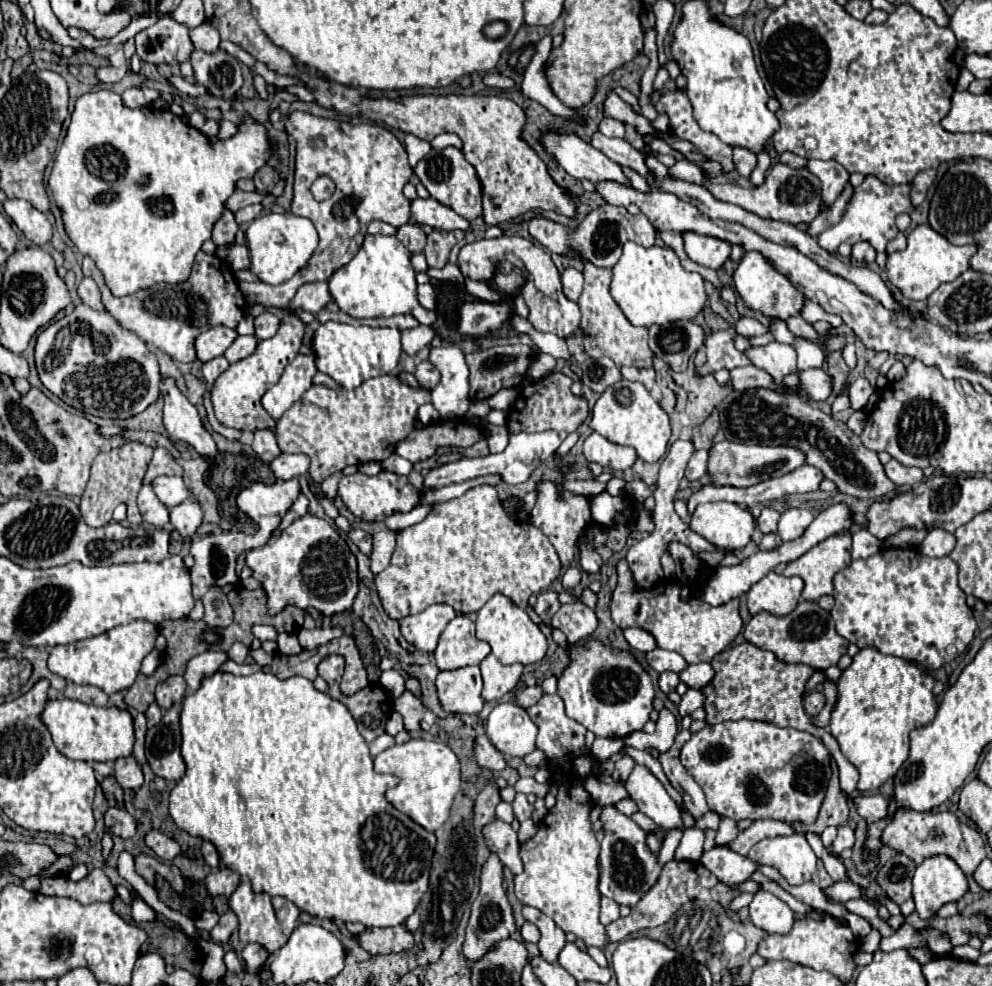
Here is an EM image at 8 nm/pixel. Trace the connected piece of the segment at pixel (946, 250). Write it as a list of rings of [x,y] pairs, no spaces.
[[[919,225],[907,235],[907,249],[901,253],[891,253],[887,257],[887,279],[893,287],[897,287],[903,293],[903,297],[913,301],[927,299],[941,283],[955,281],[963,271],[969,269],[969,259],[975,253],[975,249],[975,245],[951,245],[929,225]]]

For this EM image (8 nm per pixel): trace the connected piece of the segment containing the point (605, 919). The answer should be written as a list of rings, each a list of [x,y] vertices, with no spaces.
[[[601,897],[601,923],[609,925],[617,919],[619,919],[619,905],[609,897]]]

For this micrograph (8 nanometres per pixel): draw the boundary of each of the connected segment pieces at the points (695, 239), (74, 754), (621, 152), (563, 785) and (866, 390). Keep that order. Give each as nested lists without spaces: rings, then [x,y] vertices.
[[[685,231],[683,241],[685,241],[687,257],[699,265],[711,267],[713,271],[721,269],[731,253],[731,245],[727,241],[721,241],[717,237],[709,237],[709,235]]]
[[[73,699],[49,701],[43,711],[43,721],[49,727],[57,749],[69,759],[81,761],[115,761],[133,753],[133,717],[127,709],[95,707]]]
[[[597,131],[597,133],[591,137],[591,143],[593,143],[593,147],[601,149],[611,161],[635,169],[635,171],[641,173],[645,179],[651,179],[651,177],[653,177],[653,173],[645,167],[645,157],[643,157],[635,147],[631,147],[625,139],[611,139],[611,137],[605,137],[605,135],[601,135],[601,133]]]
[[[543,695],[531,709],[527,709],[533,723],[539,727],[537,747],[547,753],[547,757],[559,759],[559,769],[553,773],[555,783],[559,783],[557,805],[549,809],[541,821],[535,837],[521,845],[521,859],[525,869],[515,877],[515,895],[523,905],[537,907],[547,917],[551,917],[565,933],[573,933],[587,947],[605,949],[607,933],[599,923],[599,843],[591,829],[589,811],[591,799],[583,789],[583,779],[593,775],[593,759],[581,755],[585,743],[583,725],[565,715],[565,705],[559,695]]]
[[[859,377],[851,387],[849,387],[849,399],[851,399],[851,407],[855,411],[863,409],[869,401],[869,397],[875,393],[875,389],[869,385],[869,381],[865,377]]]

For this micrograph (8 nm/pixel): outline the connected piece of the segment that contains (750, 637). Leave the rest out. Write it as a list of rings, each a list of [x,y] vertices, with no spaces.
[[[799,601],[799,605],[783,617],[777,617],[773,613],[757,613],[747,623],[747,629],[743,631],[743,637],[747,643],[767,649],[777,655],[783,663],[803,663],[817,671],[825,671],[831,665],[837,665],[837,661],[847,653],[849,641],[843,639],[835,631],[835,621],[829,611],[821,609],[813,601]]]

